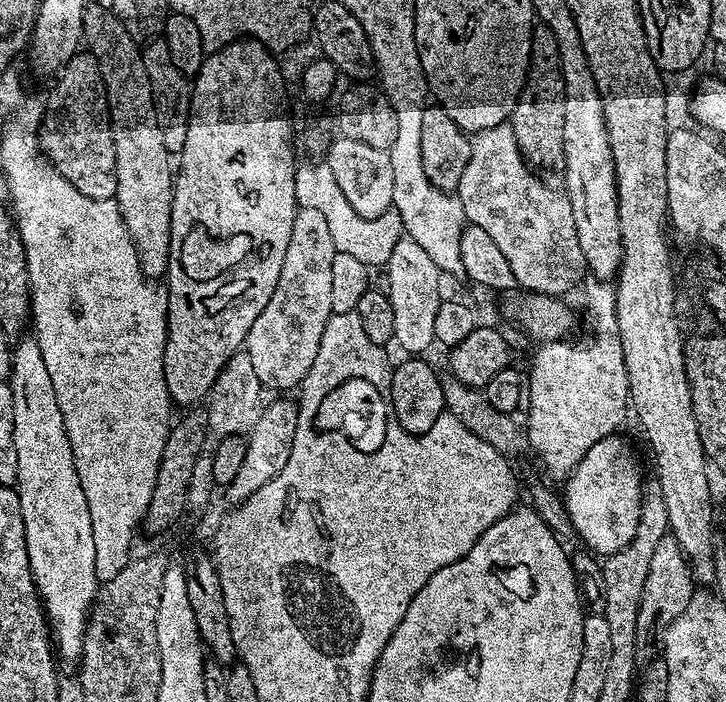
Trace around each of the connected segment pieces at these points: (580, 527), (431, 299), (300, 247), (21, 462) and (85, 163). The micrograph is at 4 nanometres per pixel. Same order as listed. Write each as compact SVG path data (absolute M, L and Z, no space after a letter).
M613 434L594 442L594 446L586 450L582 462L578 462L578 466L572 469L567 480L568 485L562 488L564 505L579 539L584 539L600 558L612 556L618 550L622 550L622 546L629 544L638 530L646 483L644 484L643 478L640 477L640 468L636 465L636 456L632 453L631 446L620 434Z
M411 238L401 239L389 258L388 284L394 306L395 343L400 343L408 352L424 352L435 343L436 313L442 301L440 294L441 269L437 268L426 250Z
M301 207L294 218L294 230L290 234L290 246L286 246L286 262L282 262L278 286L274 286L266 310L254 318L246 341L250 362L254 362L254 374L258 374L261 385L295 389L303 385L310 366L314 366L322 330L326 330L326 322L334 311L330 270L336 253L330 222L322 210Z
M28 334L25 340L14 344L10 383L14 394L14 450L18 453L18 474L14 487L20 498L20 513L24 519L28 569L32 571L46 623L54 633L59 659L72 658L76 662L82 654L88 614L98 591L94 530L90 522L90 506L80 485L74 454L66 434L64 415L54 394L54 382L50 382L50 374L46 371L46 362L42 362L42 350L35 335Z
M81 50L70 57L58 79L60 81L53 86L48 100L46 96L46 104L50 111L43 117L40 125L40 151L52 161L52 165L62 174L62 178L66 178L66 182L73 184L82 194L95 200L111 200L116 195L118 174L115 173L114 134L111 132L106 83L103 82L99 64L91 51Z

